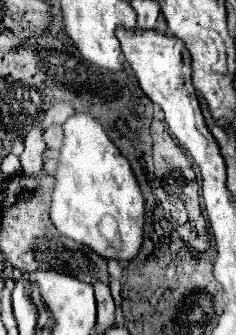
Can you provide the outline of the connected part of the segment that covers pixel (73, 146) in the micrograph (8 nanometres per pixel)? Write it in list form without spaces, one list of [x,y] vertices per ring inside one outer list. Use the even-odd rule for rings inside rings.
[[[78,112],[62,128],[64,144],[60,148],[50,210],[54,226],[98,256],[132,260],[144,242],[144,198],[130,162],[90,114]]]

